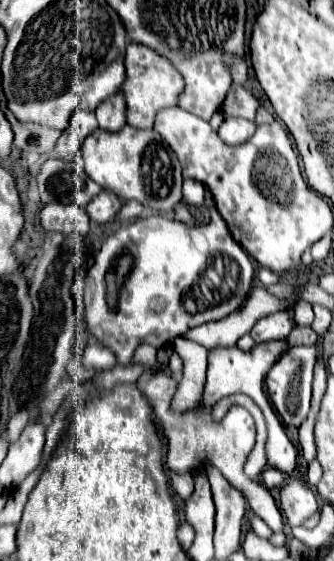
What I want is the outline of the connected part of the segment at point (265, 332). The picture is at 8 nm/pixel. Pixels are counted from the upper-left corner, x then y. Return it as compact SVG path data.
M276 313L276 315L268 315L268 319L260 319L260 323L256 323L256 327L252 327L250 337L256 343L268 343L268 341L278 341L288 337L292 329L292 321L288 313Z

